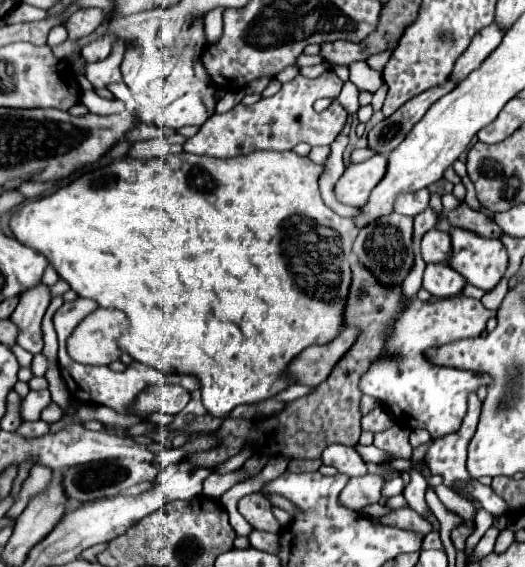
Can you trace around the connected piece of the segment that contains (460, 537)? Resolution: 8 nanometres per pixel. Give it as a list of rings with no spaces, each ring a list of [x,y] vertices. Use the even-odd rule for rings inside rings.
[[[462,520],[462,524],[450,532],[450,538],[452,538],[454,548],[456,548],[456,550],[464,550],[466,538],[468,538],[472,532],[474,532],[474,520]]]

